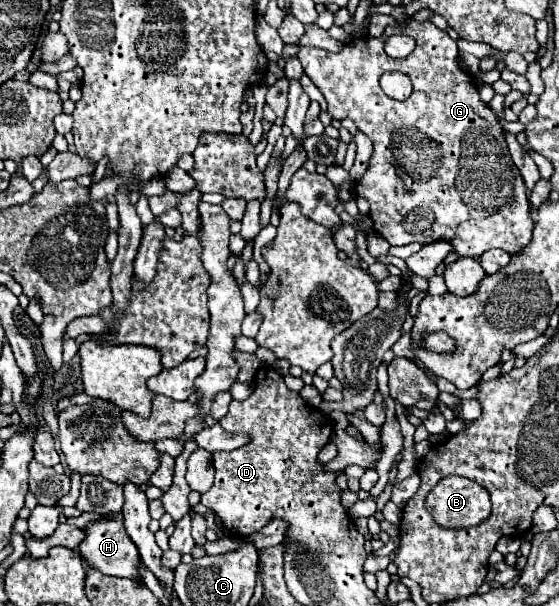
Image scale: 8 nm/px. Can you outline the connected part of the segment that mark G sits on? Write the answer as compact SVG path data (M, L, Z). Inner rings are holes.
M411 20L409 24L403 24L403 30L401 26L389 26L379 38L353 38L337 54L319 48L301 48L297 58L301 60L305 74L325 96L329 104L327 112L337 120L351 118L355 126L371 138L373 156L363 178L355 182L355 194L369 202L369 218L373 220L373 228L391 246L403 246L411 242L429 244L445 238L453 244L457 254L475 258L491 248L501 248L509 254L515 254L529 244L533 220L529 212L527 188L509 156L497 114L479 100L471 76L457 64L457 42L447 32L439 30L431 20ZM395 28L415 38L415 50L399 60L389 58L383 50L387 36L391 36ZM389 70L409 74L413 82L413 94L407 100L393 100L381 90L379 78ZM407 174L429 174L429 178L411 180Z

